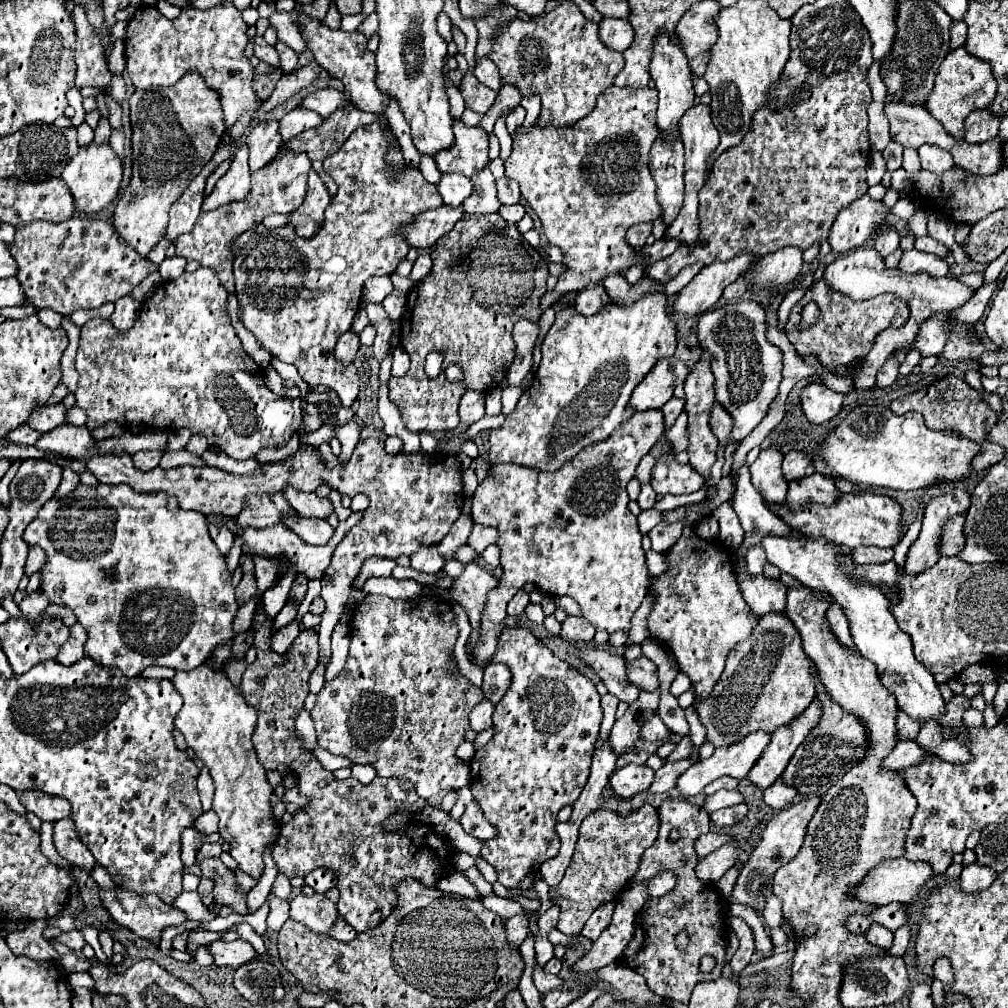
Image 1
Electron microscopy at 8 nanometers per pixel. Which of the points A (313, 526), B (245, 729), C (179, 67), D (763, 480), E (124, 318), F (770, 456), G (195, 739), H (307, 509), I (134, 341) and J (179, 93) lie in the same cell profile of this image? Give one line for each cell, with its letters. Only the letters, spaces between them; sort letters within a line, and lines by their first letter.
A
B G
C
D F
E
H
I
J

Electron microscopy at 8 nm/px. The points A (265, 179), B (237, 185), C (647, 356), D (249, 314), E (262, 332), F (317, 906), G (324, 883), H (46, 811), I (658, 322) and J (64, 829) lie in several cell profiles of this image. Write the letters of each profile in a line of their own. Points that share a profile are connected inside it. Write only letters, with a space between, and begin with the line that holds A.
A
B
C I
D E
F
G
H
J

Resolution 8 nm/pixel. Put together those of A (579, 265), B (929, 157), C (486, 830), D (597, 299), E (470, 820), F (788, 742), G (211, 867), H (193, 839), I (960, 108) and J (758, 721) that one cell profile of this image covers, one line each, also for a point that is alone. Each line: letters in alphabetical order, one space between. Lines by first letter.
A
B
C E
D
F
G
H
I
J

